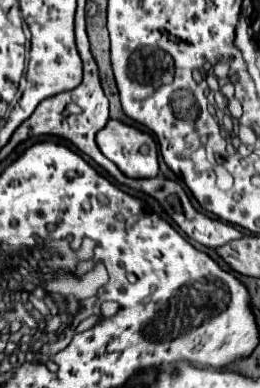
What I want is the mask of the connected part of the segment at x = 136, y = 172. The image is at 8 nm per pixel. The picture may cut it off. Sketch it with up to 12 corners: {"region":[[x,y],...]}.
{"region":[[111,119],[97,145],[127,177],[159,173],[149,133]]}

